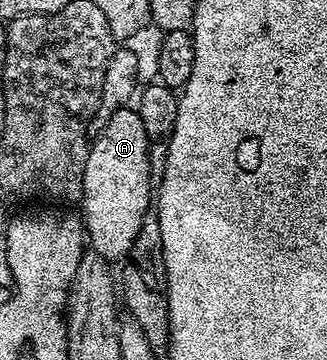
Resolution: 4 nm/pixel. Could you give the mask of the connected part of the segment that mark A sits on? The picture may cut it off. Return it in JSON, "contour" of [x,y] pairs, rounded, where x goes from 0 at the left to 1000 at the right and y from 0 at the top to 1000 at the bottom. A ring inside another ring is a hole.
{"contour":[[[416,300],[358,303],[300,381],[281,383],[266,464],[254,475],[254,531],[242,561],[269,678],[324,719],[379,717],[462,592],[456,511],[456,400],[437,331]],[[248,578],[248,581],[245,581]]]}

